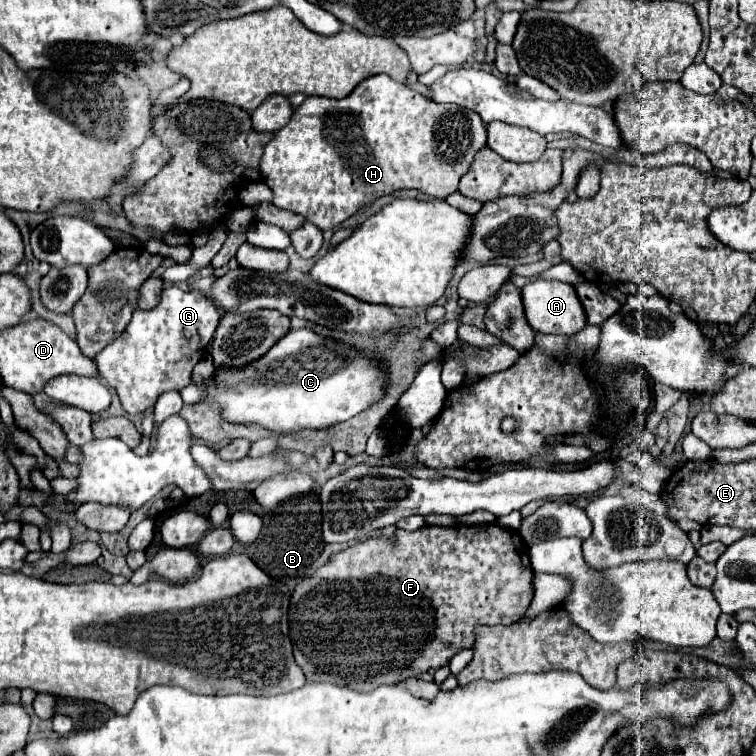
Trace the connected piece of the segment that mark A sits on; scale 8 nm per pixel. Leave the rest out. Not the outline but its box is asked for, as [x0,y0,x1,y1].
[523,280,587,334]

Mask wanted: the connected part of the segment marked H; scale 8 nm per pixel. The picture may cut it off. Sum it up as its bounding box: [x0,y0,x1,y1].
[261,74,487,230]

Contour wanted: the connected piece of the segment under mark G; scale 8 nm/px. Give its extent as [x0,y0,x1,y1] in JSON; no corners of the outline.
[95,286,221,414]

